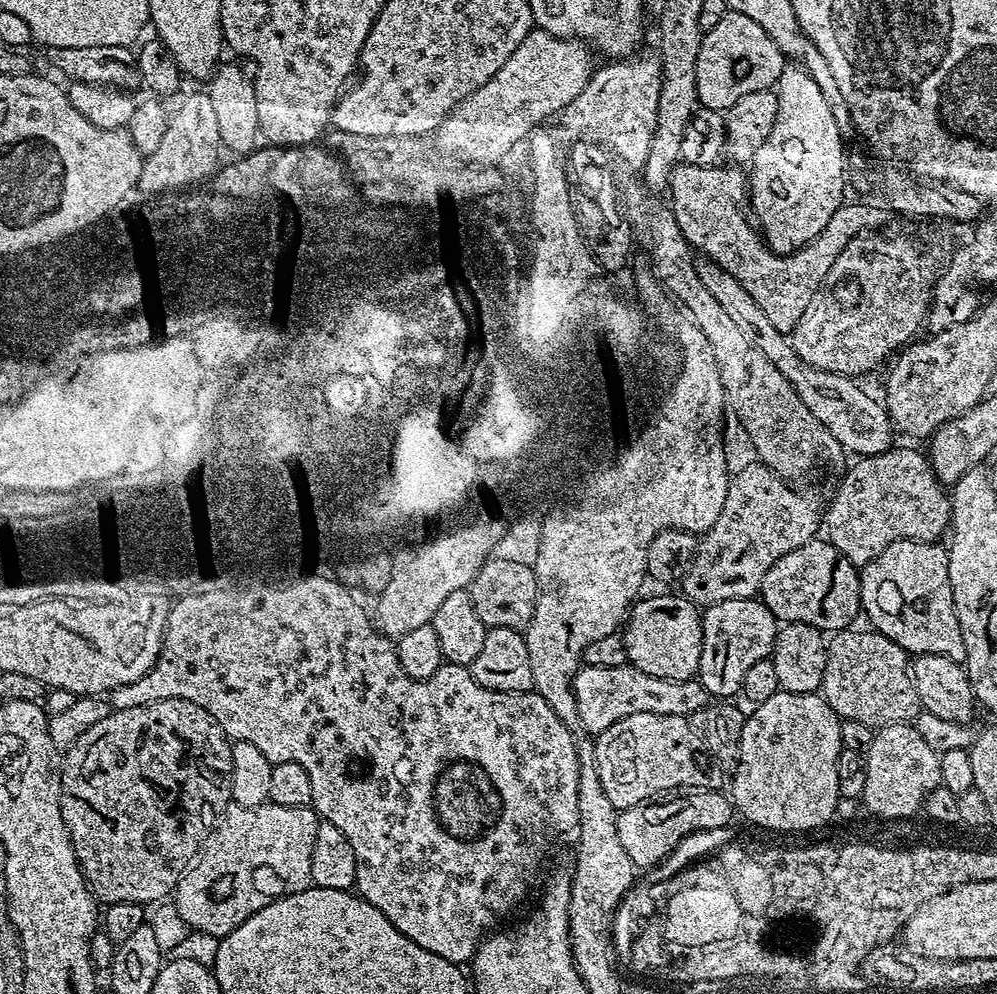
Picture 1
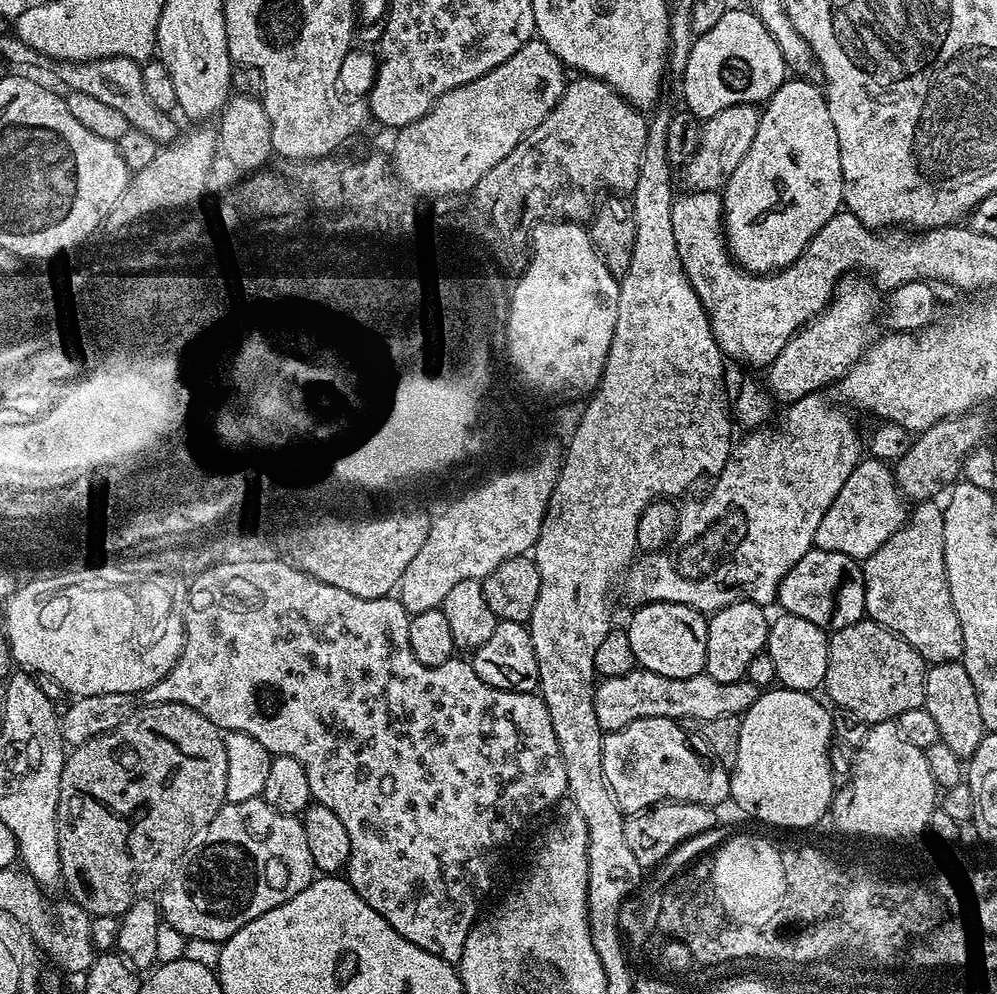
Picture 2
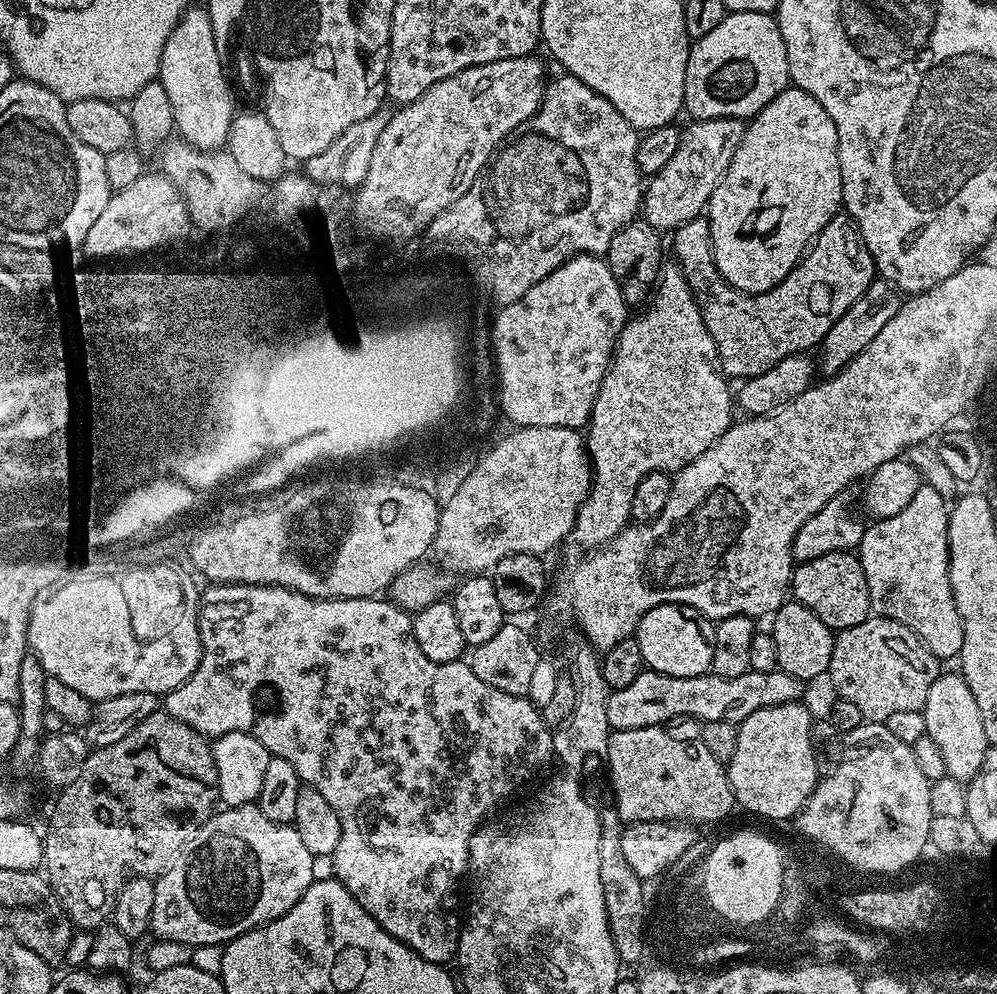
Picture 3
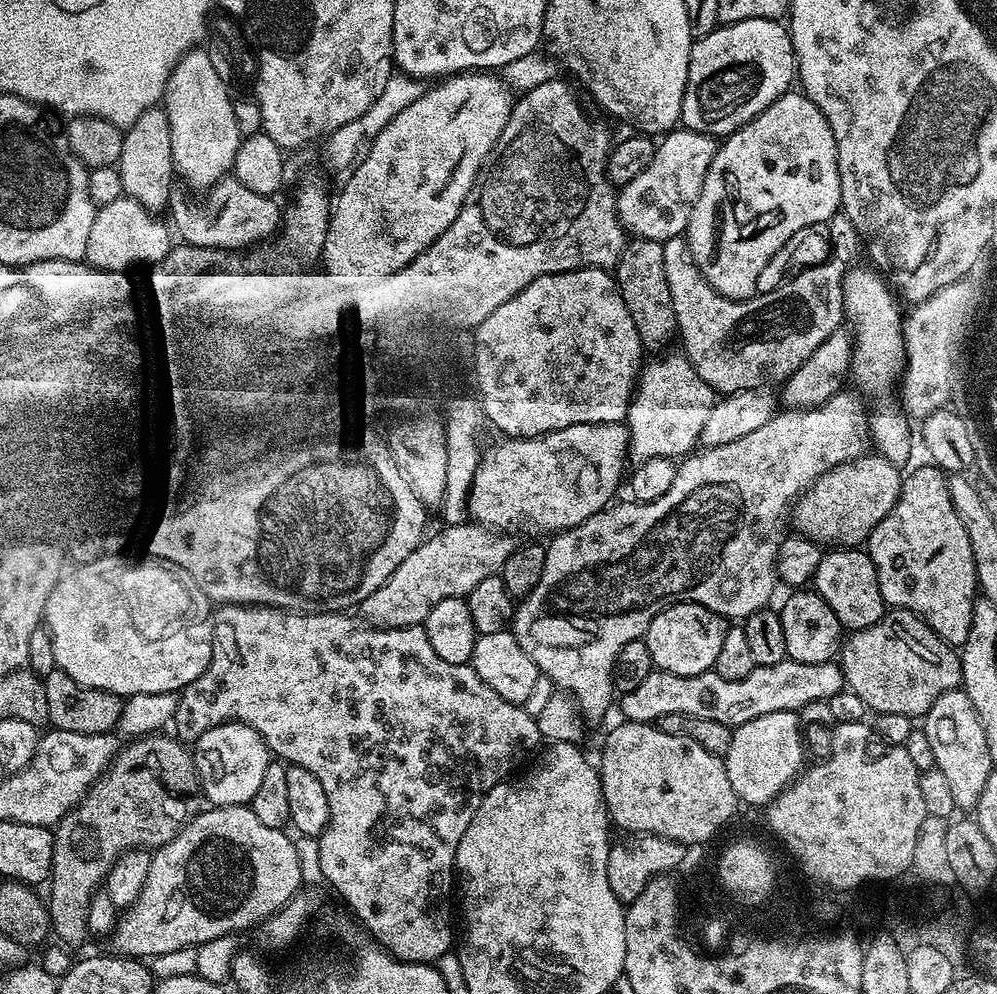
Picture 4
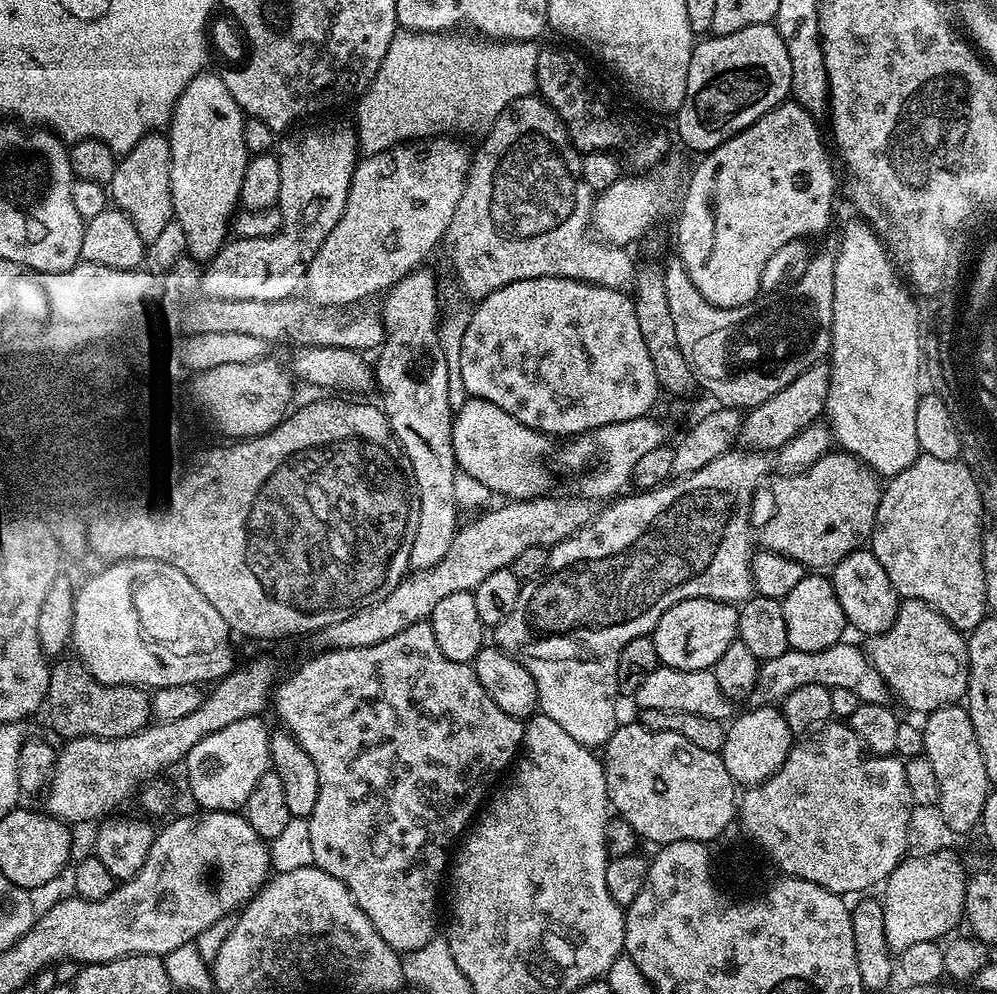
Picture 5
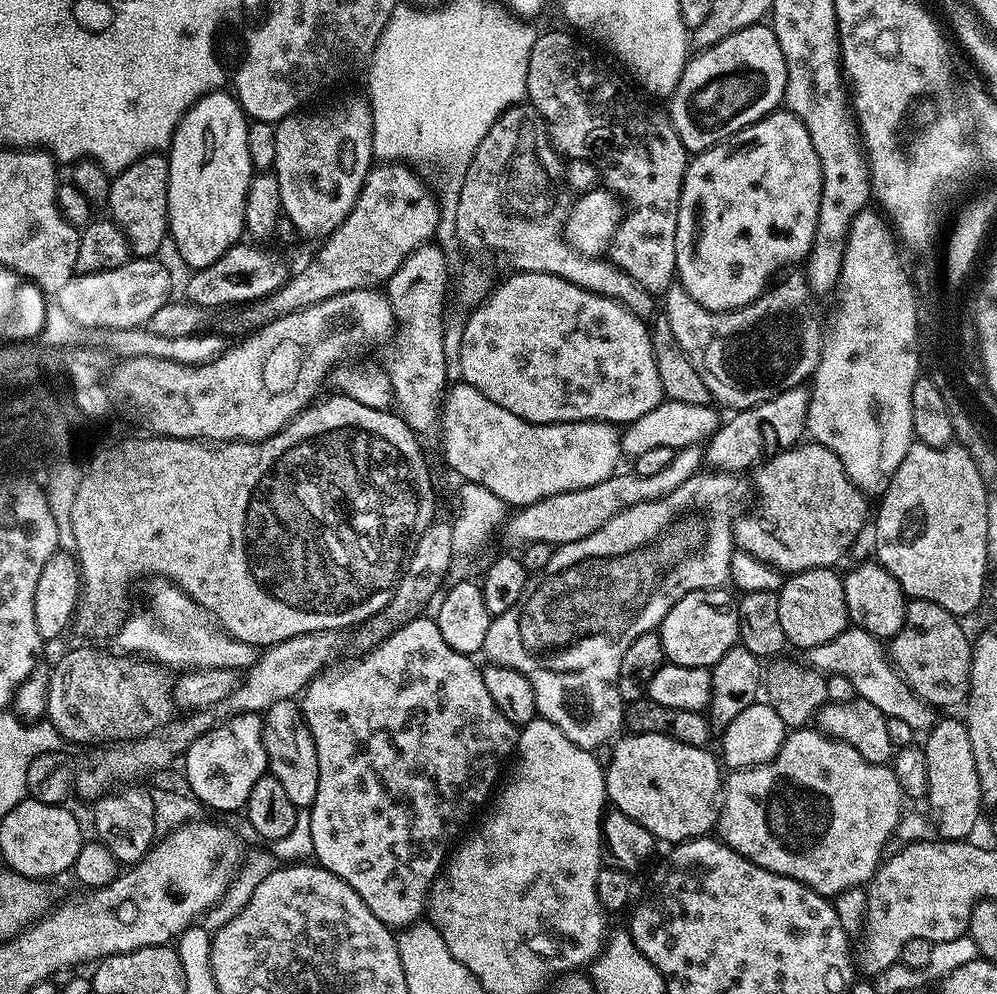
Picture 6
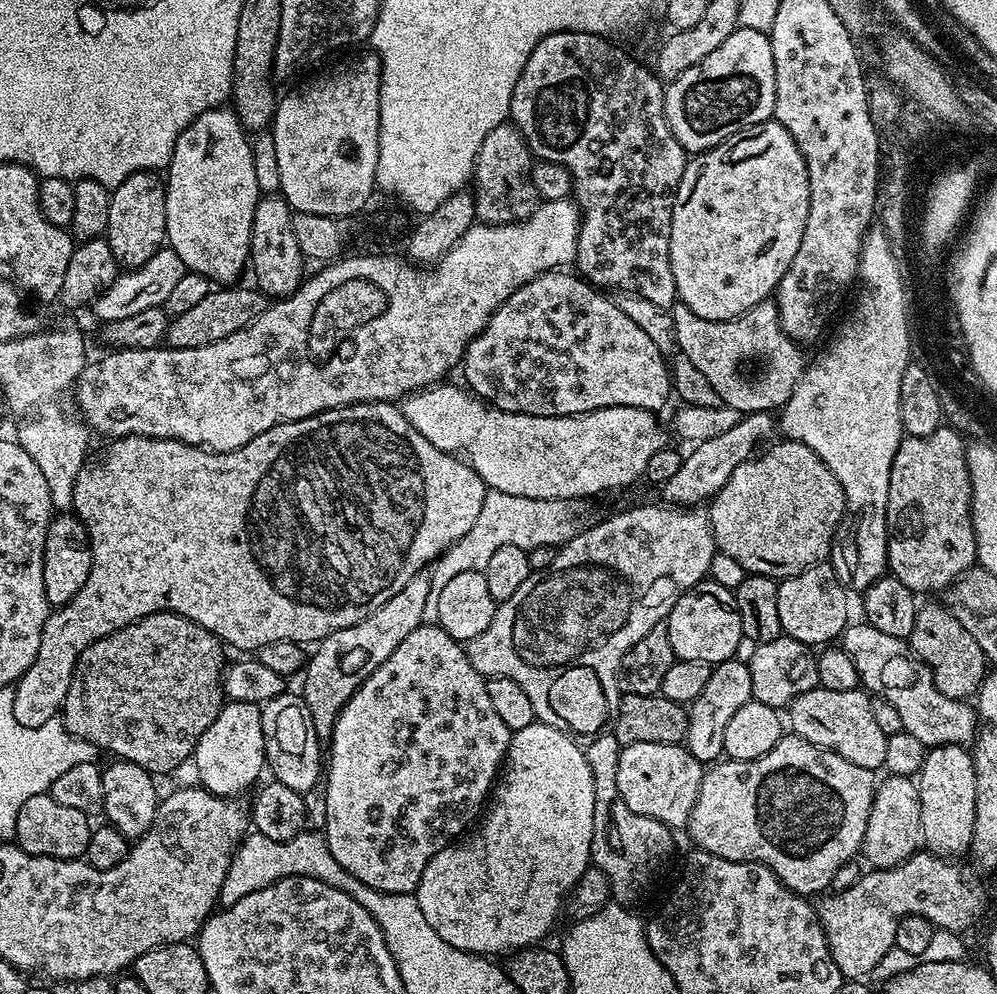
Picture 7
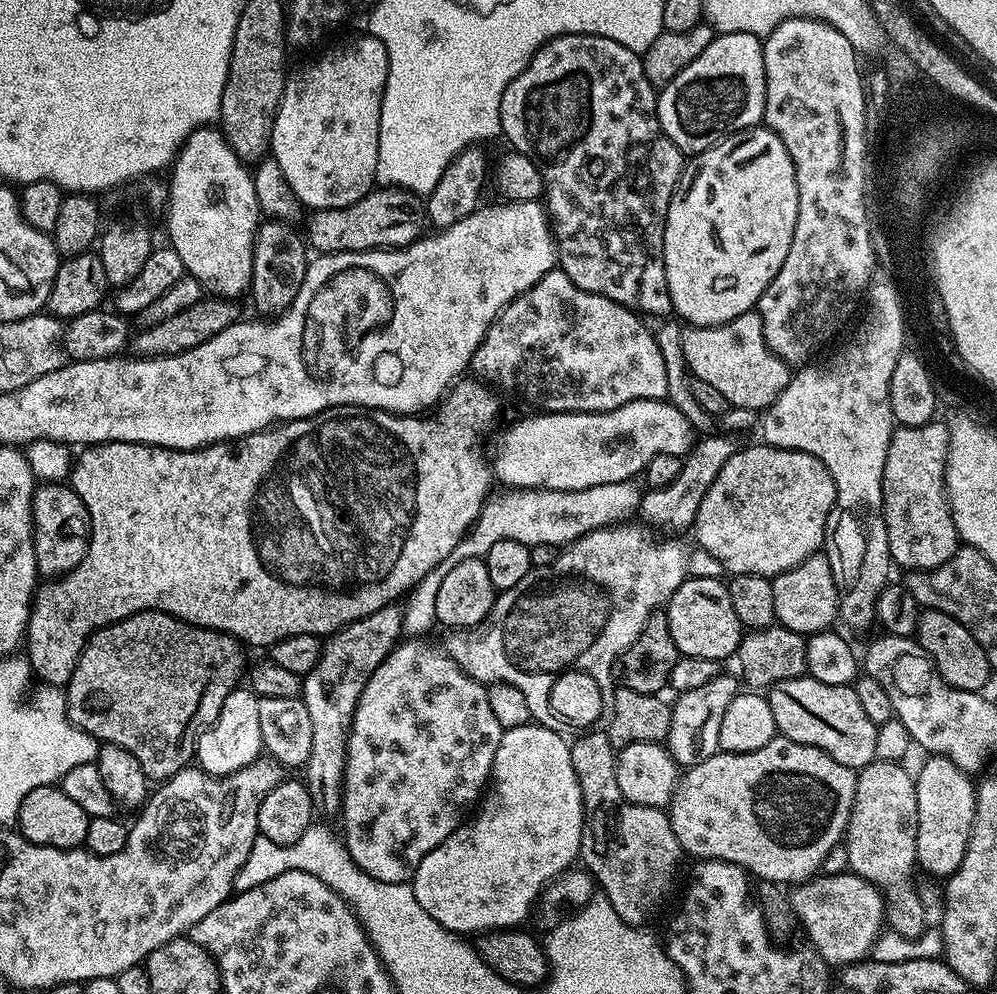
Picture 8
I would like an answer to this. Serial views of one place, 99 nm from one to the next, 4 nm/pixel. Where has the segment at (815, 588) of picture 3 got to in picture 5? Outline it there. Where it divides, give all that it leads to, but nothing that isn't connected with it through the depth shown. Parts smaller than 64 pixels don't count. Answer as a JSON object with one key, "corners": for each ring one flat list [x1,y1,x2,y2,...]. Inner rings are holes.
{"corners":[[857,550,842,558,831,569,830,579,834,594,838,594,845,621,851,627,853,624,858,631,865,632,865,637,871,638,885,632,894,622,902,600,897,596,890,578,886,578,886,570,882,570,878,558,871,550]]}

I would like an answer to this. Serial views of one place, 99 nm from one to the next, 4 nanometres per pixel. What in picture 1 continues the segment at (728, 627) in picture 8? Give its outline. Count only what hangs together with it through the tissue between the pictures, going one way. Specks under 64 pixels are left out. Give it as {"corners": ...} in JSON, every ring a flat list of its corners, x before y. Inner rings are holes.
{"corners":[[683,594,646,596,633,603,622,628,628,663,654,678,693,679,700,670,704,637,701,609]]}

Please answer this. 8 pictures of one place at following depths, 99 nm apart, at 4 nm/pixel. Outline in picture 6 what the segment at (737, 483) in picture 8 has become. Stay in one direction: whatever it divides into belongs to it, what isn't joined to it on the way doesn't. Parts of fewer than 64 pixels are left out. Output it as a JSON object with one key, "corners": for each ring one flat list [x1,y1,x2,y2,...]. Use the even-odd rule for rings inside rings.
{"corners":[[801,442,785,452,767,457,755,469,756,509,745,516,737,515,732,526,732,539,741,552,750,554,781,574,805,572,811,568,830,568,848,552,848,547,860,536,864,523,869,523,869,501,858,491,846,474,842,462,826,446,815,442]]}

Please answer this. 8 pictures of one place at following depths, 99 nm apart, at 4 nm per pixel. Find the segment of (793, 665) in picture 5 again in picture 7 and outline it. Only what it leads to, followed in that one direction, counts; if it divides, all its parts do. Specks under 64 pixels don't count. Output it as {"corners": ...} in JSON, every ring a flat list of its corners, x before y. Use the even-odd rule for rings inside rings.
{"corners":[[866,622,859,623,849,623,845,628,842,647,846,654,850,654,854,666,858,670,861,685,873,697,888,700,890,706,894,706,894,710,898,710,904,731,914,734,914,738,918,738,918,742,922,742,925,746,937,744,971,745,975,741,978,731,978,717,975,707,963,700,946,698,946,694,942,694,942,690,938,690,938,686,934,686,932,671,928,669,927,664,916,659,912,645,908,640,899,640,890,634,882,634,882,630,874,630,874,626,870,626]]}

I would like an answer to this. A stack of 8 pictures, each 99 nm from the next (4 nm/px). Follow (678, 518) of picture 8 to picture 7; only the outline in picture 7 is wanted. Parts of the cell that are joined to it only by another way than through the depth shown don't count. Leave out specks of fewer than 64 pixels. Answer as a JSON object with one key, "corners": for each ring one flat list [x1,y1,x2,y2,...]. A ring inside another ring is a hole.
{"corners":[[749,412,741,415,738,426,718,434,718,438,710,438,695,445,689,451,692,453,684,456,682,466,678,466,678,474,674,474,670,482,662,485,662,492,668,495,667,503,672,506,700,506,711,501,716,492,722,490,722,486,726,486,730,474,734,474,734,470,738,470,742,462,751,460,757,455,761,445,773,439,772,428,774,432,774,420,769,413]]}

